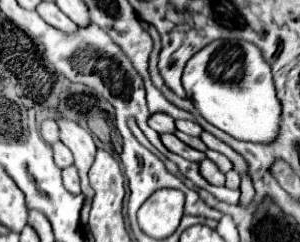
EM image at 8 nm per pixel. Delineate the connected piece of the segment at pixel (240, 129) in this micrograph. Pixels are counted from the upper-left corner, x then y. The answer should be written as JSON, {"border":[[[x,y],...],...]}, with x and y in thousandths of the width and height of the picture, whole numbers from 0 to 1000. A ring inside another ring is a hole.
{"border":[[[710,165],[610,289],[610,364],[663,471],[730,537],[817,587],[903,587],[923,562],[937,438],[917,397],[903,281],[850,182],[817,165]]]}

